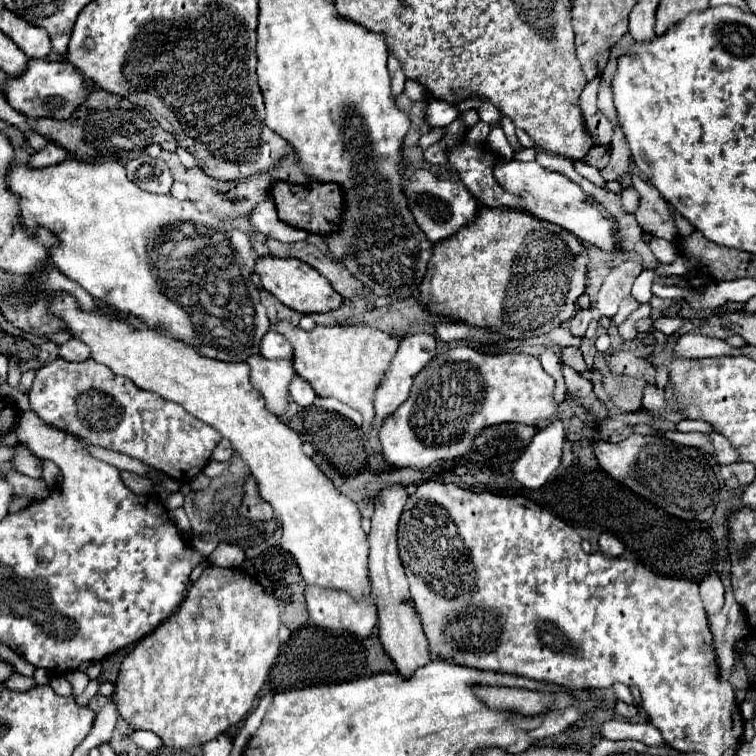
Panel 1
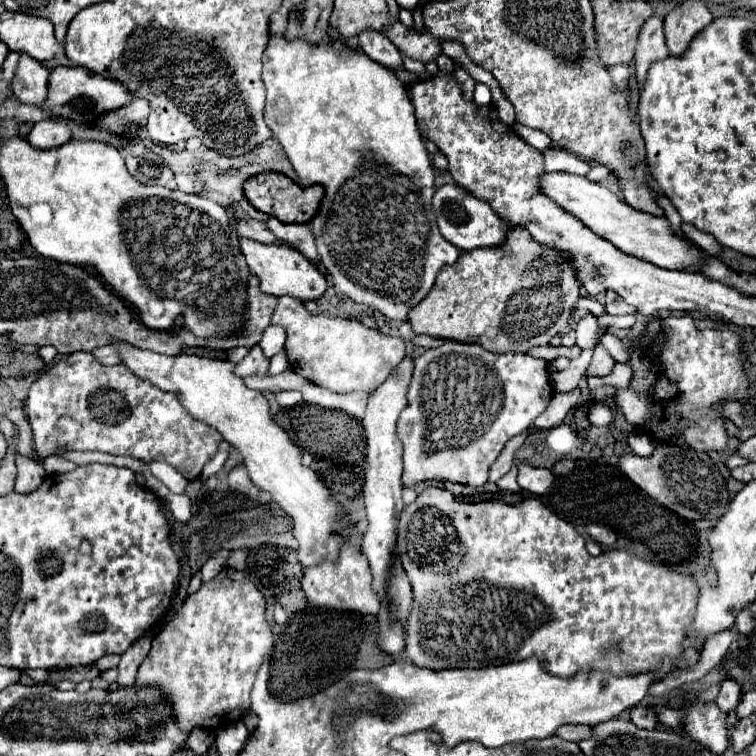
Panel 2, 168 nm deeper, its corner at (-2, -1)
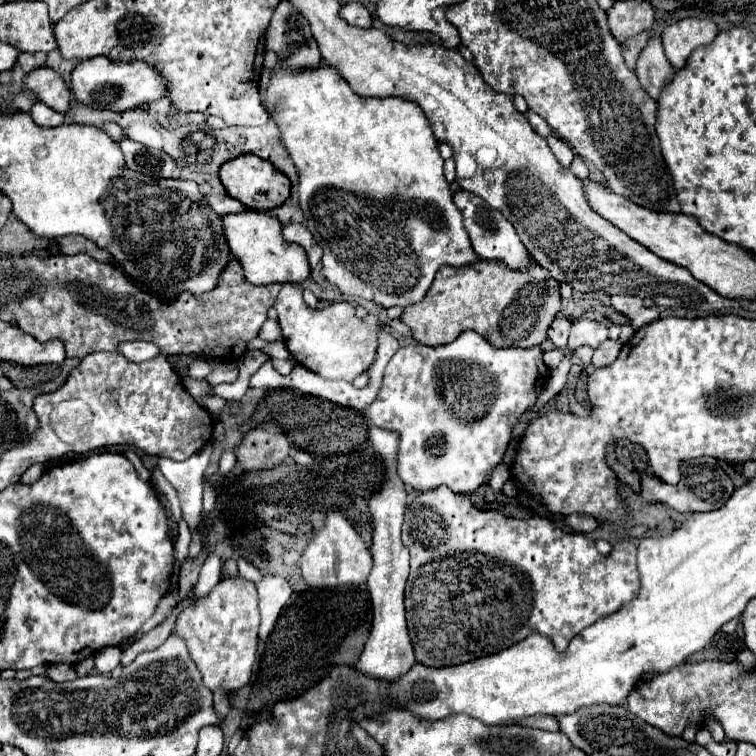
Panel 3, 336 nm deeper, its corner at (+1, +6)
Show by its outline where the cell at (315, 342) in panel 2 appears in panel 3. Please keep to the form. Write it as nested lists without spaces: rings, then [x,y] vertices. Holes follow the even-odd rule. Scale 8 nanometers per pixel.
[[[285,284],[275,300],[275,310],[279,314],[279,326],[283,330],[283,342],[287,346],[287,350],[291,352],[291,358],[309,368],[311,372],[319,374],[321,378],[327,380],[345,380],[345,382],[353,382],[359,374],[367,372],[377,356],[377,348],[379,348],[379,318],[373,314],[367,314],[365,318],[357,318],[355,316],[355,306],[349,302],[335,302],[329,304],[325,308],[309,308],[303,302],[301,296],[301,286],[299,284]]]

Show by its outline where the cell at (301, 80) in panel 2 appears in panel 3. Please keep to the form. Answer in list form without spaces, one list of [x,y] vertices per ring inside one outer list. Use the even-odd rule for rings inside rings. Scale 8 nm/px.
[[[271,50],[265,52],[265,62],[263,62],[263,70],[267,72],[267,84],[263,90],[263,108],[267,110],[269,118],[279,126],[281,132],[281,142],[287,148],[291,160],[295,162],[297,174],[299,174],[299,206],[307,218],[307,228],[313,234],[313,238],[317,240],[317,244],[323,250],[323,276],[337,286],[345,296],[349,298],[363,298],[363,300],[371,300],[383,308],[389,306],[413,306],[417,302],[421,302],[421,298],[427,294],[435,272],[443,266],[463,266],[463,264],[471,264],[473,260],[477,260],[477,254],[473,252],[471,244],[469,244],[469,236],[463,228],[461,222],[461,214],[457,212],[457,208],[451,202],[451,188],[449,182],[443,176],[443,158],[439,156],[437,150],[437,140],[433,136],[433,130],[429,126],[429,122],[425,120],[421,108],[405,98],[399,96],[387,96],[387,98],[365,98],[359,96],[351,90],[349,82],[337,74],[337,68],[321,62],[319,68],[305,68],[301,72],[287,72],[281,66],[281,60],[277,58],[277,54],[273,54]]]

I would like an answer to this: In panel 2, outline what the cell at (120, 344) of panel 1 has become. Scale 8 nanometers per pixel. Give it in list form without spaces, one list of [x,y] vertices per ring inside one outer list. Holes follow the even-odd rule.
[[[114,343],[114,347],[120,349],[124,365],[134,375],[152,381],[162,391],[174,393],[190,415],[218,429],[222,437],[242,453],[244,465],[254,485],[258,485],[262,491],[268,491],[272,499],[294,519],[294,535],[300,543],[298,559],[304,567],[312,567],[322,559],[334,561],[344,541],[360,547],[360,533],[348,537],[338,533],[336,523],[342,517],[340,505],[330,499],[328,487],[320,483],[316,473],[310,467],[302,467],[300,449],[270,417],[266,397],[260,391],[244,387],[244,381],[232,375],[234,365],[230,361],[218,361],[186,353],[170,357],[154,351],[134,349],[128,343]]]

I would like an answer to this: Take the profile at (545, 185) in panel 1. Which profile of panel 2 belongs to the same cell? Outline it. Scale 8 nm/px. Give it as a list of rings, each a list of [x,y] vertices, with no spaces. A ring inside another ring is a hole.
[[[546,173],[540,177],[540,185],[542,185],[542,191],[550,199],[554,199],[560,207],[576,215],[578,219],[582,219],[586,227],[596,231],[596,235],[608,239],[628,255],[650,261],[664,269],[700,271],[700,267],[704,265],[700,247],[690,239],[676,235],[666,217],[654,217],[632,209],[628,203],[620,201],[608,187],[602,187],[600,183],[588,181],[586,177],[578,177],[578,175],[568,175],[568,173]]]

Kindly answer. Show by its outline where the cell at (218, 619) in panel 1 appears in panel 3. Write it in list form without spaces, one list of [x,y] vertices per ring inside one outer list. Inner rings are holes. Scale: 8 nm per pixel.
[[[225,576],[217,582],[217,586],[197,602],[191,602],[175,620],[173,636],[179,636],[187,642],[187,650],[193,656],[193,662],[197,664],[205,686],[215,692],[217,688],[225,692],[237,692],[243,688],[253,670],[255,662],[255,652],[257,652],[257,628],[259,628],[259,596],[257,596],[257,586],[241,576]]]

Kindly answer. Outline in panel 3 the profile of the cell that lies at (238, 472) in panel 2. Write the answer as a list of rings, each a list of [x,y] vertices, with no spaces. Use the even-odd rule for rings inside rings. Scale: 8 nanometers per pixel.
[[[275,424],[251,430],[235,450],[241,470],[273,470],[289,456],[289,442]]]

